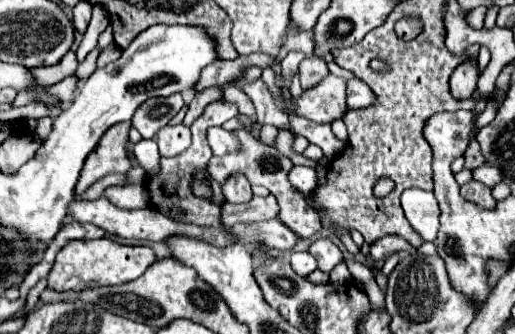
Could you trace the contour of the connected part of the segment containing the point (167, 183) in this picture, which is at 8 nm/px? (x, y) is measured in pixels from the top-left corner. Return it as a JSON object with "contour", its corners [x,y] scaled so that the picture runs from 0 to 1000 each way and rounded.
{"contour":[[[443,302],[400,314],[396,338],[369,380],[373,386],[373,434],[361,452],[361,464],[334,470],[334,476],[311,470],[311,506],[307,506],[307,518],[287,518],[287,530],[283,530],[283,566],[287,566],[287,584],[291,584],[291,620],[295,626],[311,632],[315,644],[322,644],[322,650],[330,650],[330,656],[338,656],[346,668],[443,692],[443,680],[427,656],[427,614],[412,608],[400,590],[384,590],[377,578],[377,566],[373,566],[373,548],[377,548],[381,512],[396,506],[400,488],[412,470],[412,452],[408,452],[404,422],[400,422],[400,386],[412,380],[412,374],[431,374],[435,362],[443,362],[454,344],[462,344],[462,326],[450,308],[443,308]]]}

